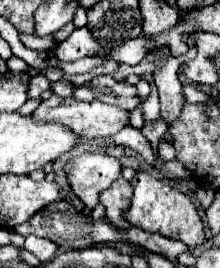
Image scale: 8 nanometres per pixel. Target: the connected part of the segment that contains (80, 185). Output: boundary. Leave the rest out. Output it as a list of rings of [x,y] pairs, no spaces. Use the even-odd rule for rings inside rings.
[[[84,152],[64,164],[64,172],[74,194],[88,206],[94,208],[98,204],[98,196],[102,190],[110,188],[110,184],[120,176],[122,166],[118,158],[108,154],[92,154]]]

